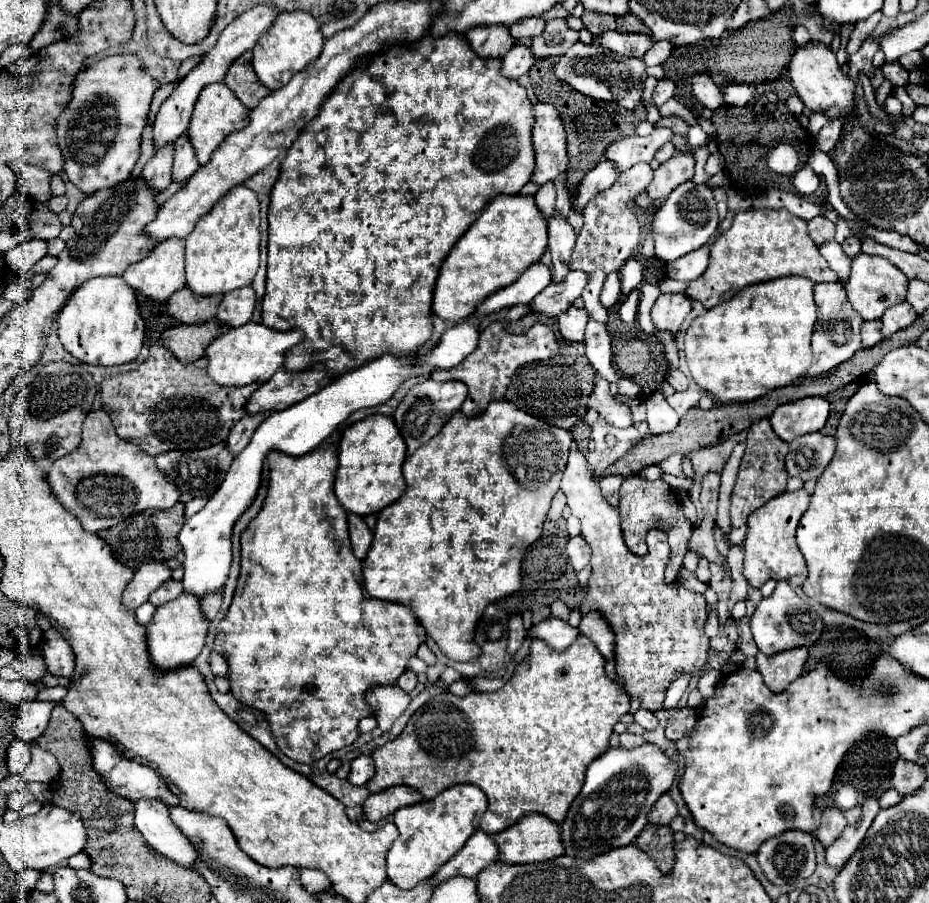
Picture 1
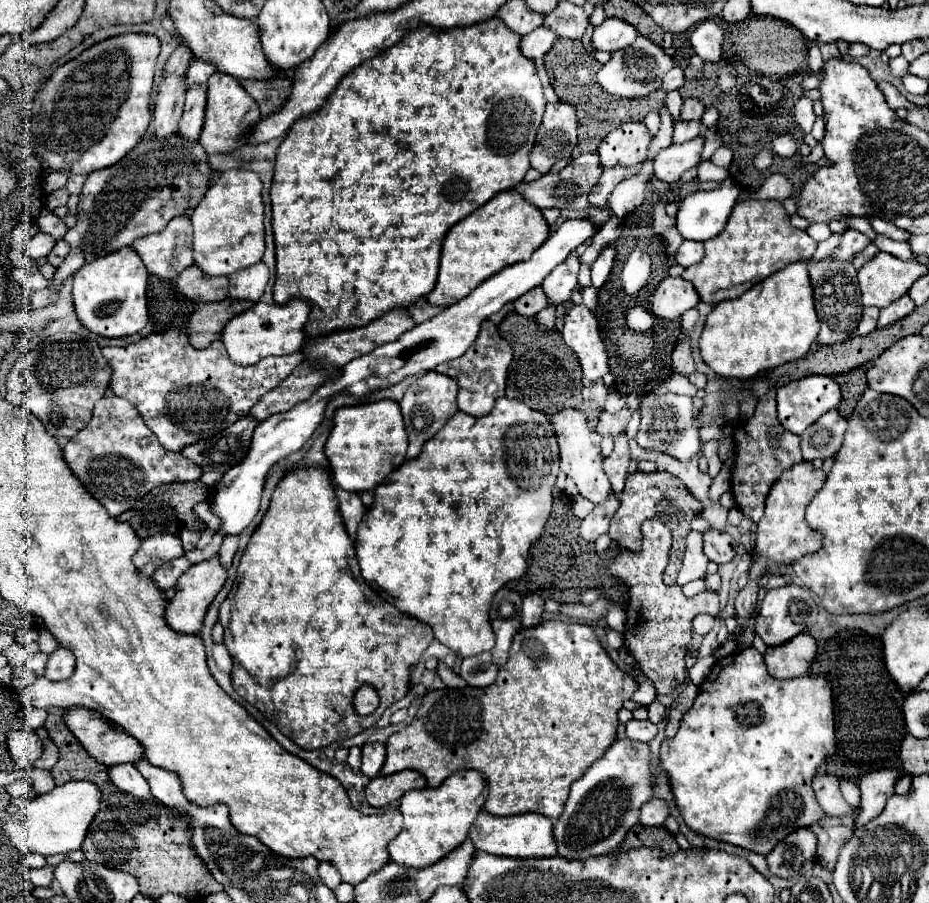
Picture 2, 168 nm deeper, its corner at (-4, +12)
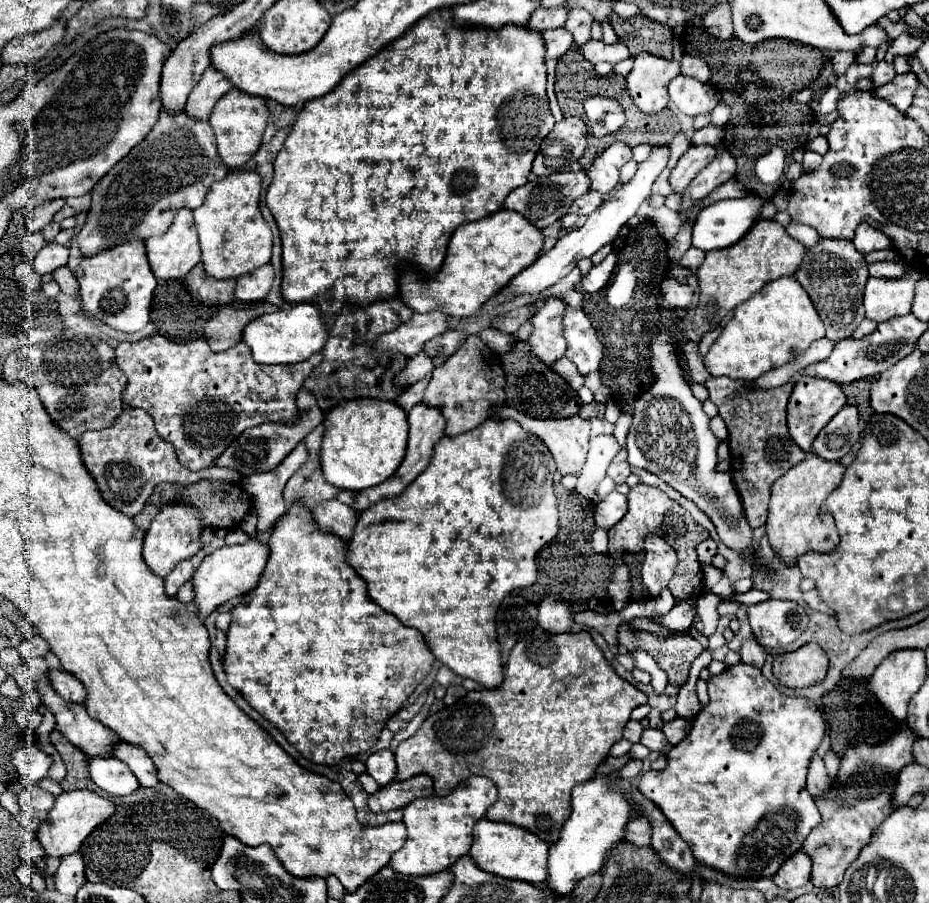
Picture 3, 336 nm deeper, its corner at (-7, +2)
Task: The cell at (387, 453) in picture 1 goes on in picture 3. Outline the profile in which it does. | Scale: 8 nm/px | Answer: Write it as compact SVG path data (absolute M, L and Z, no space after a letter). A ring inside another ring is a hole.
M355 399L325 413L321 467L325 479L345 491L363 491L387 481L401 465L407 445L407 413L393 401Z

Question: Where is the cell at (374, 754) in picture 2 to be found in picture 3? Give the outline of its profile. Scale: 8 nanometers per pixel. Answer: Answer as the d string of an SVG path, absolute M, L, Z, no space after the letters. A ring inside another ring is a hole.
M389 749L383 751L375 751L369 755L369 759L365 761L367 765L367 773L383 787L387 783L391 783L395 779L395 759L393 753Z

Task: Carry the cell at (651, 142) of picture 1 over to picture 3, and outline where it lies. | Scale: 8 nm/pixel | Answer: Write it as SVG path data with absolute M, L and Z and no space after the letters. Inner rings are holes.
M615 141L587 169L587 173L591 177L591 189L595 189L599 193L613 191L619 185L619 175L621 175L623 165L629 163L631 159L633 159L631 147L623 141Z

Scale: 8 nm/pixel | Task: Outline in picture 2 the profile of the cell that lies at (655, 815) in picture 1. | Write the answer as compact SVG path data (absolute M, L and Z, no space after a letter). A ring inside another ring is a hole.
M652 799L640 811L640 825L644 825L644 827L662 827L666 817L668 817L666 803L662 799Z

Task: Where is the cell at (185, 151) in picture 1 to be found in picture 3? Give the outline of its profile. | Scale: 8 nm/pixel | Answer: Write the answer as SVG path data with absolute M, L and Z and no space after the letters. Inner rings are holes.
M213 67L205 69L201 81L189 95L189 101L185 105L185 113L193 121L209 121L209 113L213 111L213 105L231 89L229 81L221 77L221 73L215 73Z

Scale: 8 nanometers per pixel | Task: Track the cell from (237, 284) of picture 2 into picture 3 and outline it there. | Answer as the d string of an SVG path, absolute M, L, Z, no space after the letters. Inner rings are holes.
M267 263L249 275L237 277L235 297L239 301L261 301L269 293L271 285L273 285L273 267L271 263Z

